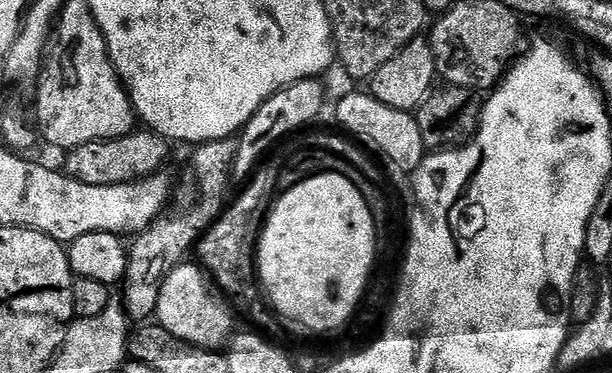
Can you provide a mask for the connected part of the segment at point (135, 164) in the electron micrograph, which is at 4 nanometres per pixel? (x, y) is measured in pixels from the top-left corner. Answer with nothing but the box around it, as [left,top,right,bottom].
[62,130,169,186]

